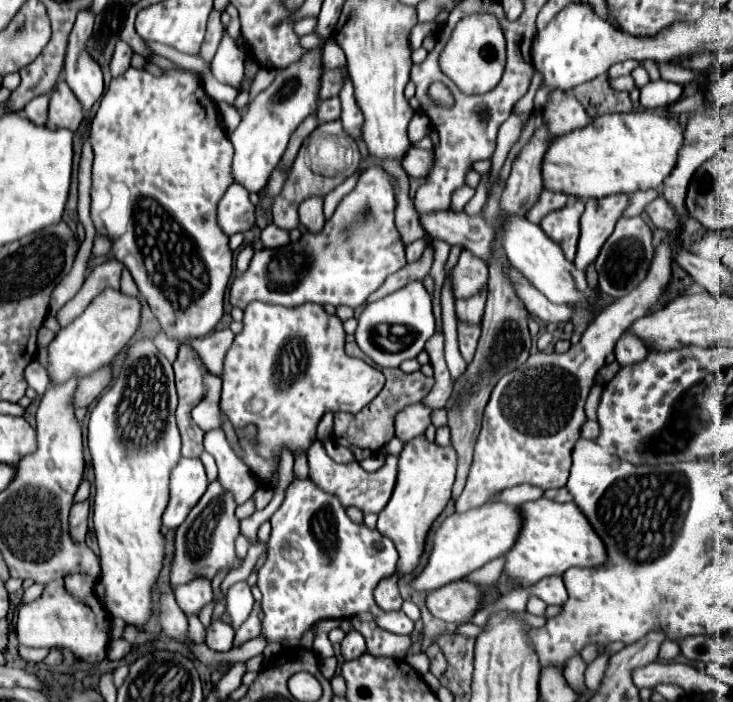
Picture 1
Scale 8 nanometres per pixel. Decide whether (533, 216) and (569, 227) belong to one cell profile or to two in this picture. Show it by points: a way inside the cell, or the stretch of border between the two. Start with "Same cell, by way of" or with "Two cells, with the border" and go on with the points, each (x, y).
Two cells, with the border (540, 225), (540, 223), (543, 221), (543, 218), (547, 216), (547, 214), (550, 214), (551, 212), (556, 212), (557, 210), (564, 208), (569, 203)

